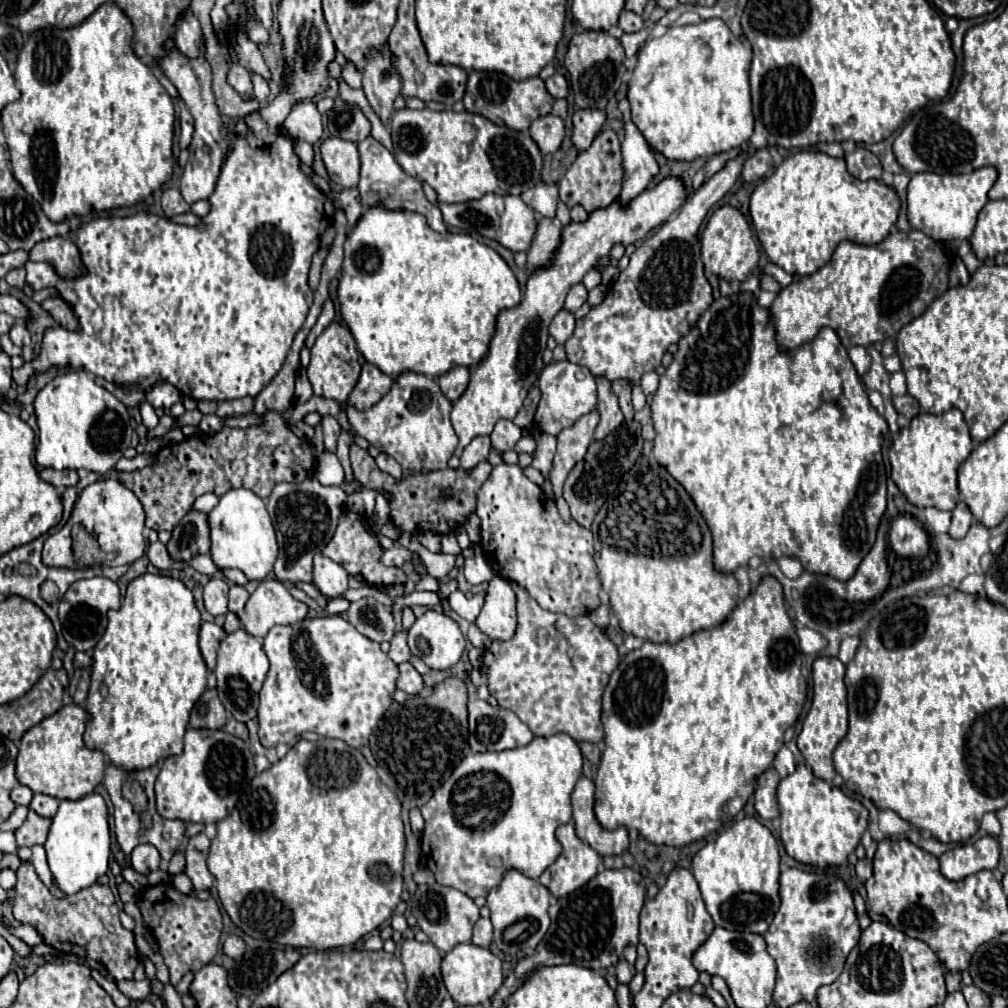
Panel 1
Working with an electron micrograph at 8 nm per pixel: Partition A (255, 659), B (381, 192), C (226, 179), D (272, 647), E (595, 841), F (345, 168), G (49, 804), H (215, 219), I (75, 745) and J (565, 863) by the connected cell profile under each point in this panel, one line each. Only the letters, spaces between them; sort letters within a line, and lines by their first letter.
A
B
C H
D
E
F
G
I
J

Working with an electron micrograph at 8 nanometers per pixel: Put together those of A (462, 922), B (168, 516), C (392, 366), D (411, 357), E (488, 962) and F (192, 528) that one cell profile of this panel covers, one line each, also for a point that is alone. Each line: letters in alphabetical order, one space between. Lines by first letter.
A
B
C D
E
F

